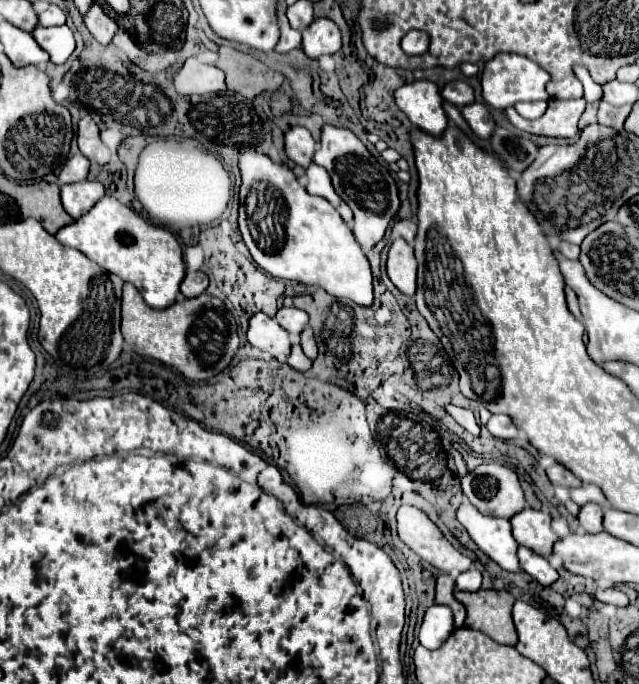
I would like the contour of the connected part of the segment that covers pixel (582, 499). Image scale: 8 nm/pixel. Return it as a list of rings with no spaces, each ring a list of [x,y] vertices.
[[[582,484],[582,486],[578,486],[578,488],[570,488],[568,492],[570,492],[570,498],[572,498],[578,506],[586,506],[588,502],[594,502],[594,504],[598,504],[598,506],[604,506],[604,504],[606,504],[604,494],[602,494],[596,486],[592,486],[592,484]]]

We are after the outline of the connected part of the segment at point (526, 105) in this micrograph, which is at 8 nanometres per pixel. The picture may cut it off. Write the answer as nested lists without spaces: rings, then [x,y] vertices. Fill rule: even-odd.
[[[520,102],[514,108],[525,119],[535,120],[544,114],[544,104],[546,102]]]

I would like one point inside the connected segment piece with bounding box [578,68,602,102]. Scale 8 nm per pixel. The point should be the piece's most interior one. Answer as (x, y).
(592, 92)

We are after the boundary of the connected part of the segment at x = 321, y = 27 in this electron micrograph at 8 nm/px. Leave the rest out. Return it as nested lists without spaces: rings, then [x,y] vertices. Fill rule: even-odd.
[[[316,18],[302,34],[302,48],[308,58],[320,58],[340,50],[340,30],[330,18]]]

